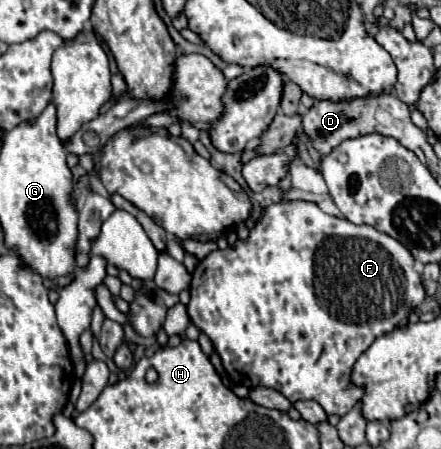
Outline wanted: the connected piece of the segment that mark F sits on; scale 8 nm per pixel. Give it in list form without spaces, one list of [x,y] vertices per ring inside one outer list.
[[[279,201],[267,207],[267,211],[263,213],[263,217],[255,223],[255,227],[249,231],[247,239],[237,239],[233,247],[227,249],[217,249],[213,253],[209,253],[205,259],[201,259],[191,275],[191,301],[187,305],[189,317],[191,321],[203,331],[207,333],[213,343],[215,343],[215,351],[221,355],[225,369],[229,371],[231,379],[235,383],[243,383],[249,389],[251,387],[271,387],[277,389],[279,393],[283,393],[291,403],[301,401],[301,399],[313,399],[317,401],[323,411],[327,415],[345,415],[349,413],[355,403],[363,397],[363,387],[355,387],[351,383],[351,369],[357,361],[357,357],[381,335],[391,333],[395,327],[407,327],[407,319],[409,313],[423,303],[425,299],[425,291],[421,285],[421,275],[413,269],[413,255],[409,253],[409,249],[405,245],[401,245],[397,239],[377,231],[375,227],[369,225],[355,225],[351,221],[347,221],[345,217],[333,217],[323,213],[315,203],[311,201]]]

